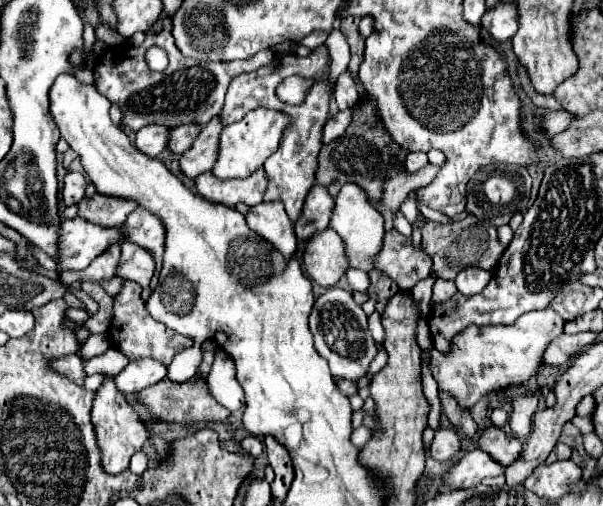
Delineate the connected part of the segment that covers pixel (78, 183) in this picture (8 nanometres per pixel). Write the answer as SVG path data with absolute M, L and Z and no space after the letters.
M68 172L62 186L62 200L66 202L66 206L78 204L84 198L84 192L86 192L86 178L80 172Z

